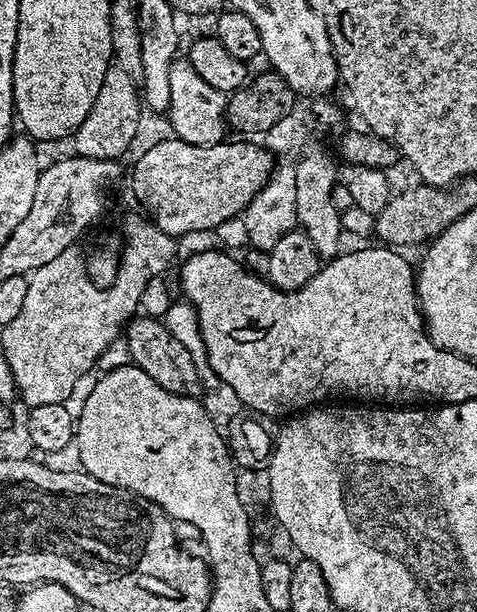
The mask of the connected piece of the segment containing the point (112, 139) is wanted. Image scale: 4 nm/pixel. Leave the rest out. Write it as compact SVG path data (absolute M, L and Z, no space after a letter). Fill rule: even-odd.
M114 65L108 67L105 81L101 81L101 89L97 89L97 101L93 101L93 109L81 121L75 131L74 150L87 159L118 160L131 147L135 134L139 131L139 109L141 110L141 91L137 81L125 73L125 69Z

